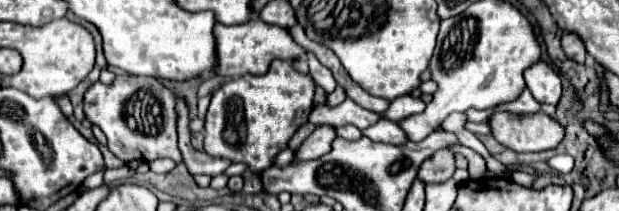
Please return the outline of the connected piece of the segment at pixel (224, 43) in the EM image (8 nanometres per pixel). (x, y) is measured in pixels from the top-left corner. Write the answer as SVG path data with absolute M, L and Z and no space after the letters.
M253 17L243 25L231 25L231 27L217 23L213 27L213 35L215 35L215 57L217 57L215 75L221 77L241 77L245 73L263 75L267 73L273 59L293 61L295 57L301 57L305 53L305 49L291 39L287 29L267 25L259 17Z

